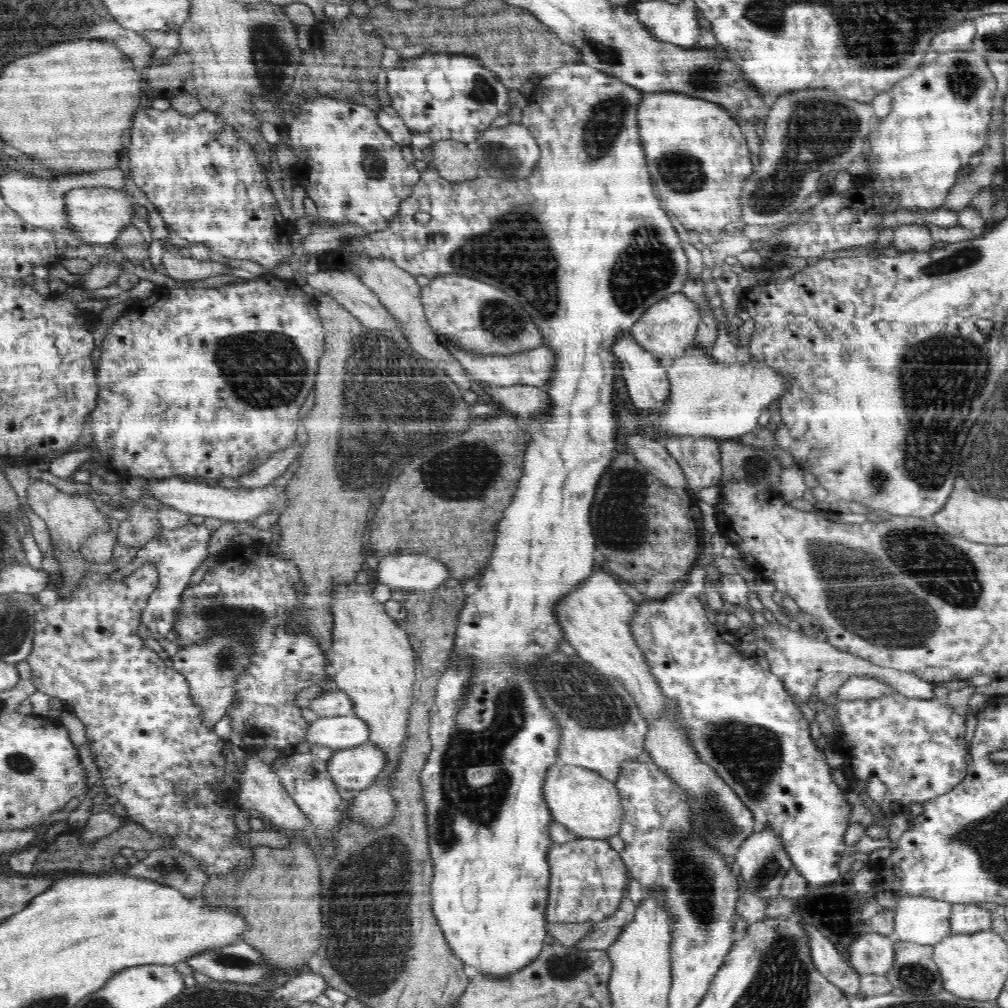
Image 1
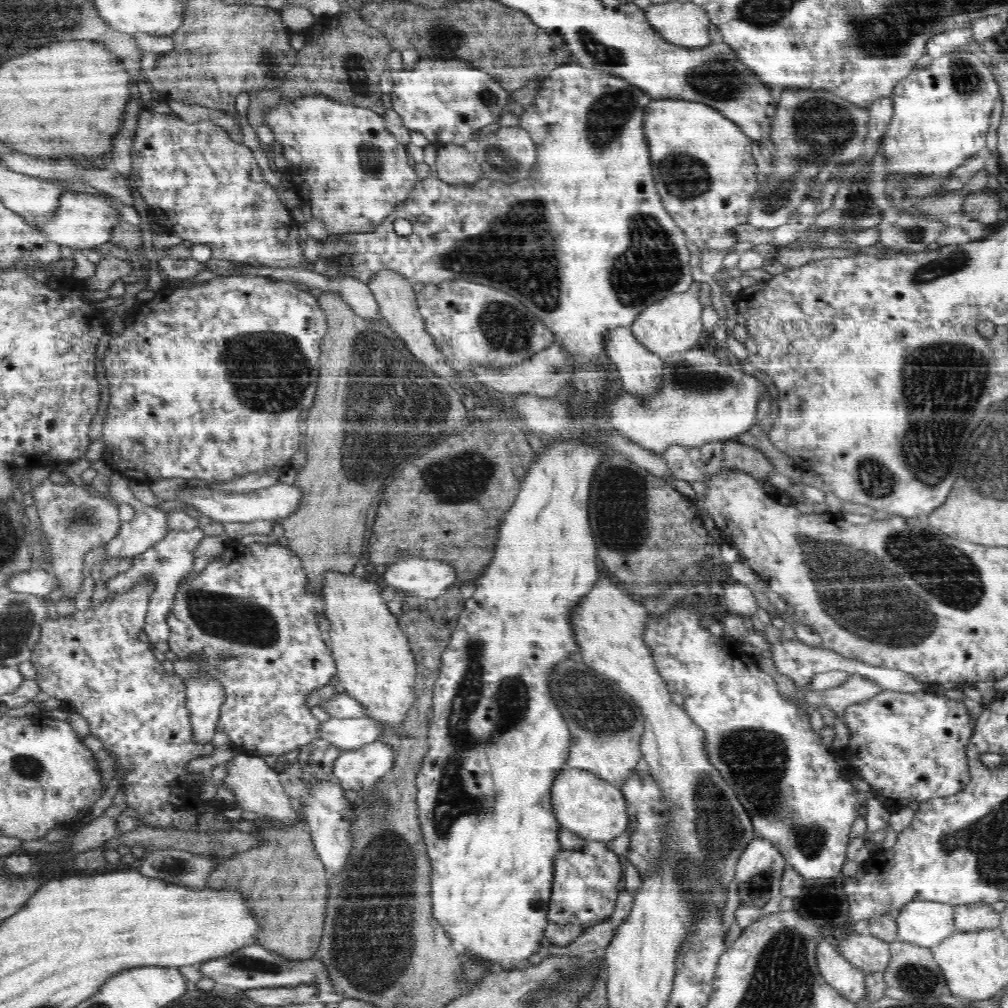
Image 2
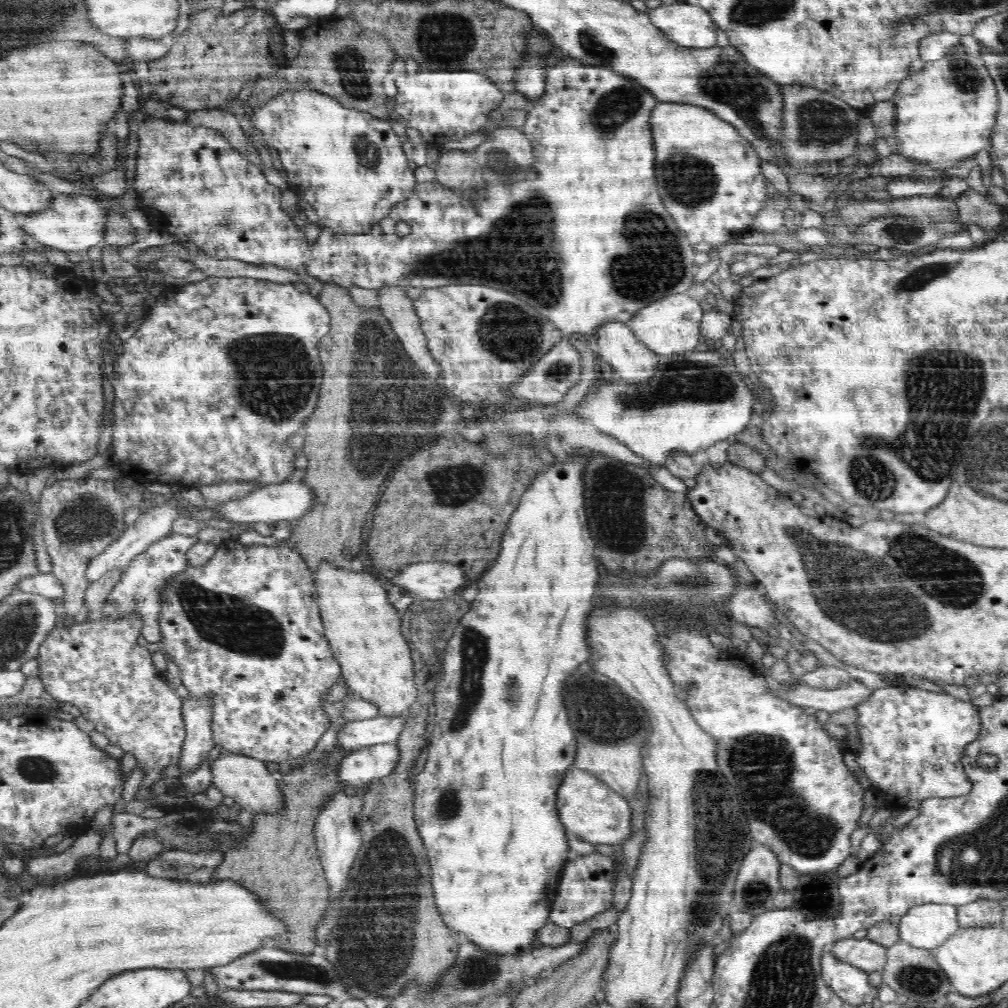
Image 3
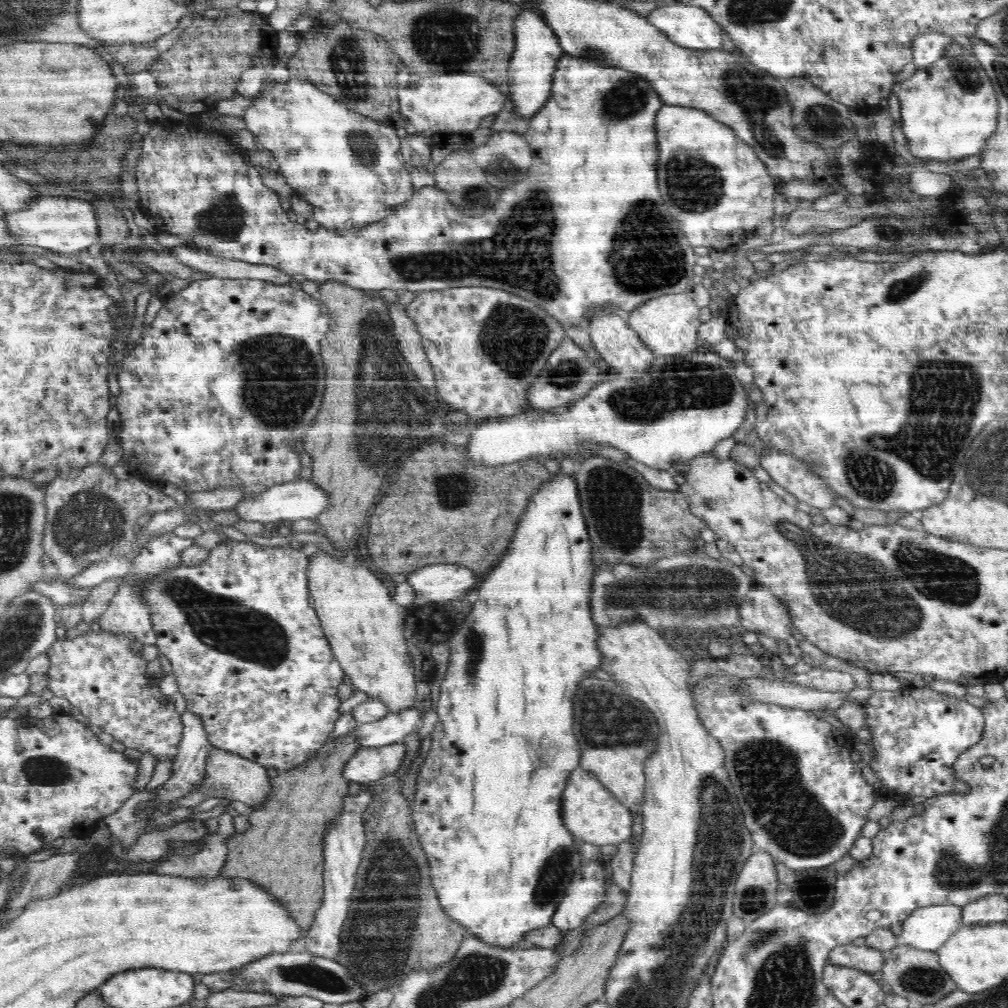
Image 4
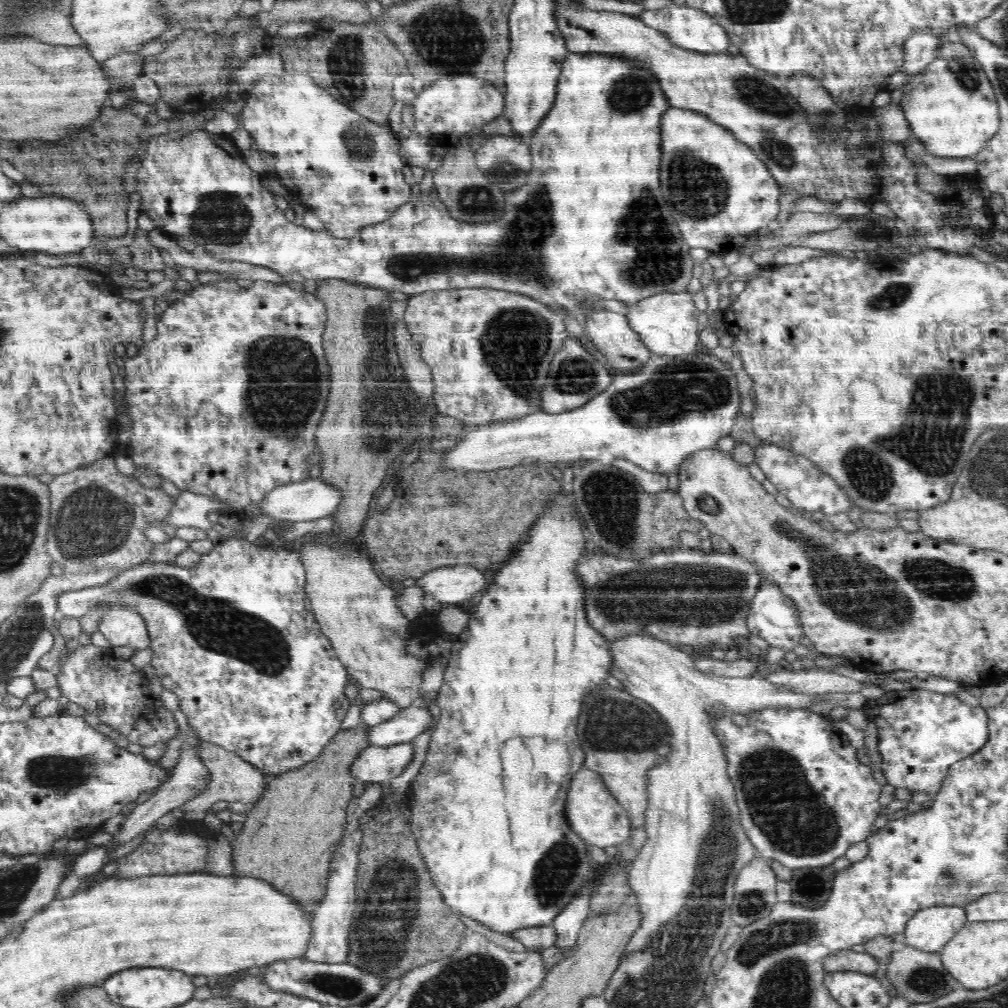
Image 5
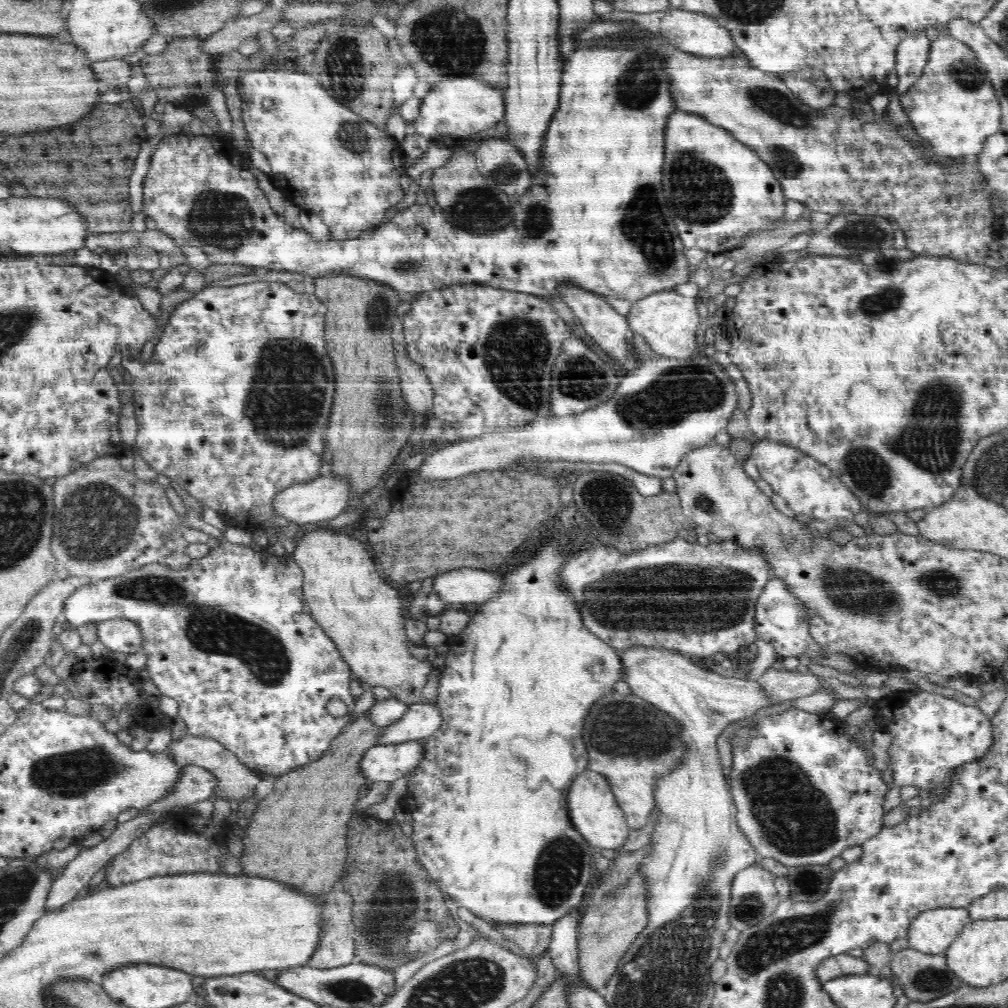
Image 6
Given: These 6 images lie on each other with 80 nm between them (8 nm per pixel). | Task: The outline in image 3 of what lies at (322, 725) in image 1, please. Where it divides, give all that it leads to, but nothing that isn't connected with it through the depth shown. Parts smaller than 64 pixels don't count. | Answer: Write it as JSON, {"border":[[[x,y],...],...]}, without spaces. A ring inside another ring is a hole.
{"border":[[[406,714],[399,717],[378,715],[368,720],[343,720],[336,739],[345,750],[356,750],[375,744],[397,741],[406,724]]]}

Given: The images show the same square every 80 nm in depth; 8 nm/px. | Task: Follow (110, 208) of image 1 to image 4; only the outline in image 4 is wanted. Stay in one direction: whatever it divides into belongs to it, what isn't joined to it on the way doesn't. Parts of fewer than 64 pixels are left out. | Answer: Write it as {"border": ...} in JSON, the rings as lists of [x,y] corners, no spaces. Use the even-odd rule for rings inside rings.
{"border":[[[62,194],[40,197],[23,209],[7,211],[4,222],[7,231],[17,238],[19,244],[40,246],[61,255],[74,256],[100,240],[97,216],[91,202]]]}

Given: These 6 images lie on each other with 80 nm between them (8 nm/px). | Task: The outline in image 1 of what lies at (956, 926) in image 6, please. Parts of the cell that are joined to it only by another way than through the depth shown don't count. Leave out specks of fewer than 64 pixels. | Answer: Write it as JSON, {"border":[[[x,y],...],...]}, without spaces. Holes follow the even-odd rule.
{"border":[[[928,896],[897,898],[893,937],[922,946],[934,946],[950,936],[952,903]]]}

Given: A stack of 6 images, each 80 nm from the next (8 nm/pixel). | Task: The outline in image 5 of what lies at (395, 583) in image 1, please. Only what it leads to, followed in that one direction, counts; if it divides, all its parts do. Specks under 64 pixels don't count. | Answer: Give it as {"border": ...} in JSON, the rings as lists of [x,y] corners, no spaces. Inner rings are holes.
{"border":[[[457,565],[433,569],[416,578],[416,582],[426,596],[438,602],[456,604],[464,600],[478,600],[489,588],[490,577],[476,568]]]}

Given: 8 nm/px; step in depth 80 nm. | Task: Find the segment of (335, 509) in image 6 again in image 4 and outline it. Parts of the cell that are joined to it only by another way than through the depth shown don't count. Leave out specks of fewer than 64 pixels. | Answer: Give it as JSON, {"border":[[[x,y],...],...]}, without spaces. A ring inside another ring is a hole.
{"border":[[[296,480],[282,484],[274,484],[252,498],[244,498],[234,506],[234,513],[238,514],[240,520],[261,522],[276,522],[284,520],[300,520],[301,518],[315,518],[322,514],[330,504],[330,497],[324,489],[318,487],[312,480]]]}

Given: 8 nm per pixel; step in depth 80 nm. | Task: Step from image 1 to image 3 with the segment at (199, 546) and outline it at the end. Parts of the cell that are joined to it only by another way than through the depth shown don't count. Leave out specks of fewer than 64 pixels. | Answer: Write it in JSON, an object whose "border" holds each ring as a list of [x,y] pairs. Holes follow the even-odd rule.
{"border":[[[172,532],[164,539],[154,542],[146,548],[139,556],[130,562],[130,565],[121,574],[120,580],[116,582],[112,593],[108,596],[107,602],[102,611],[107,618],[120,618],[128,614],[141,616],[142,628],[140,636],[148,642],[158,642],[162,638],[160,627],[158,626],[159,614],[161,611],[162,588],[168,584],[172,576],[179,572],[188,570],[188,550],[198,541],[198,536],[178,535]]]}

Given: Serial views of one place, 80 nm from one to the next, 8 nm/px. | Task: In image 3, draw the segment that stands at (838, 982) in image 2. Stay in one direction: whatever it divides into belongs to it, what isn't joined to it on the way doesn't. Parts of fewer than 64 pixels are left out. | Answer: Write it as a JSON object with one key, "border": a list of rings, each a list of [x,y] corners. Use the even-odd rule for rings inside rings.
{"border":[[[830,948],[824,950],[822,954],[821,973],[824,982],[846,1003],[860,1007],[863,1004],[872,1006],[876,997],[878,997],[878,989],[872,986],[868,981],[868,973],[865,970],[858,969],[843,960],[838,960],[830,951]]]}

